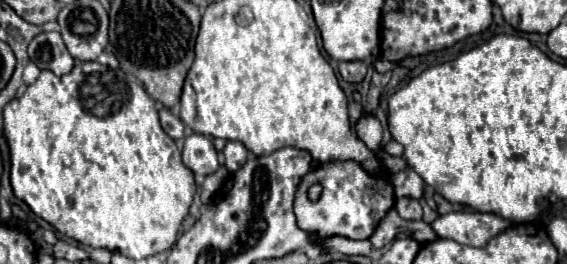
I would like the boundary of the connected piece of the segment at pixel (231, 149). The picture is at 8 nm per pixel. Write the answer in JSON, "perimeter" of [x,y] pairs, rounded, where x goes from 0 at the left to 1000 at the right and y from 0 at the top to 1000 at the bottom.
{"perimeter":[[[406,530],[406,538],[399,538],[392,583],[395,583],[395,629],[402,636],[402,652],[413,659],[420,636],[430,629],[434,591],[437,591],[437,568],[423,538],[409,538]]]}

